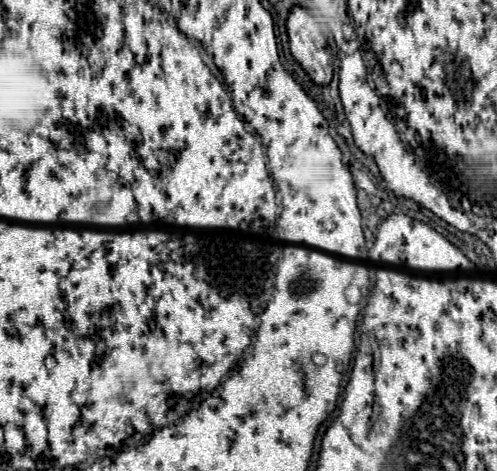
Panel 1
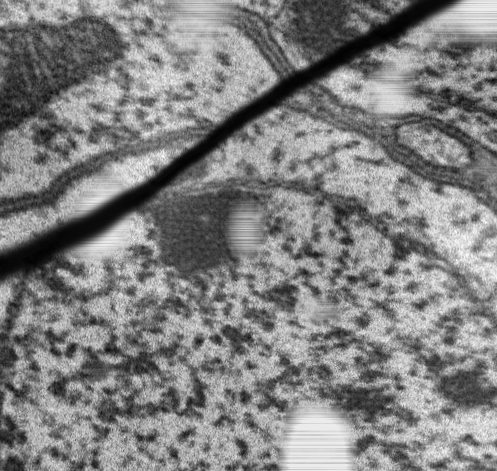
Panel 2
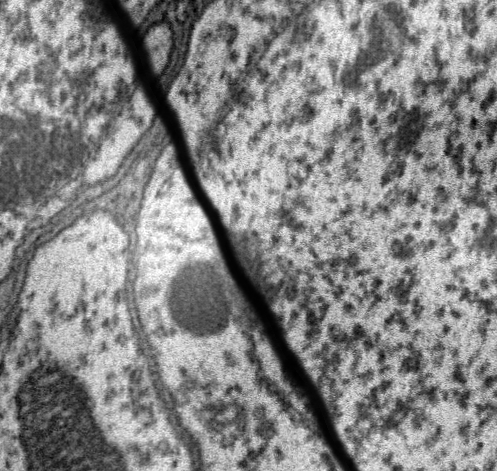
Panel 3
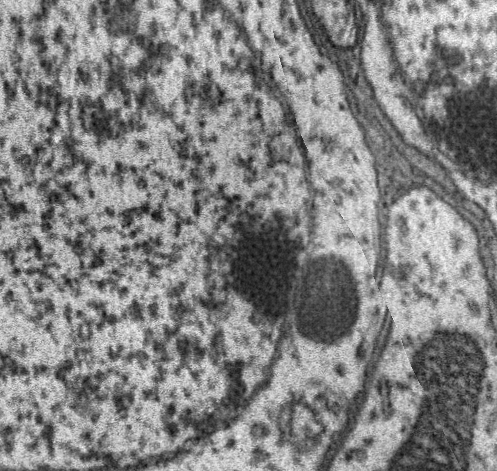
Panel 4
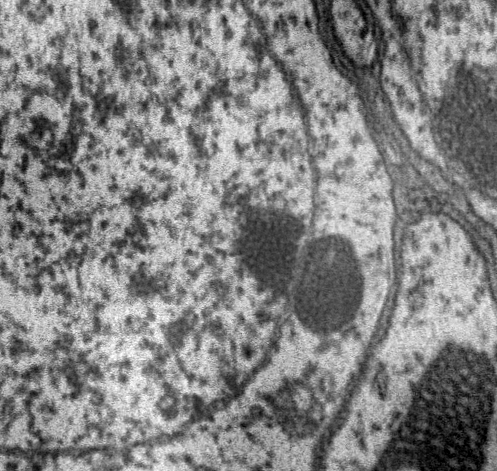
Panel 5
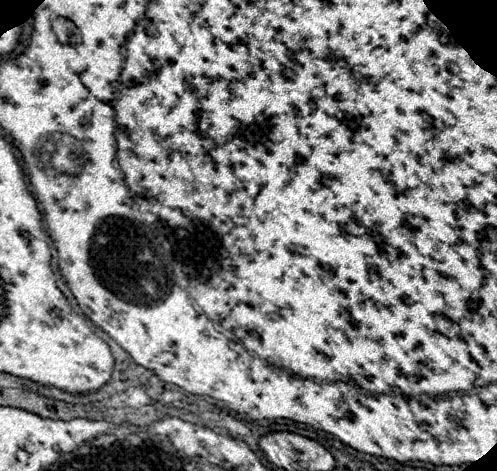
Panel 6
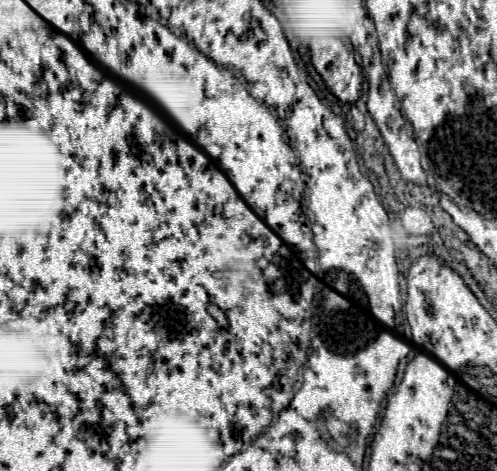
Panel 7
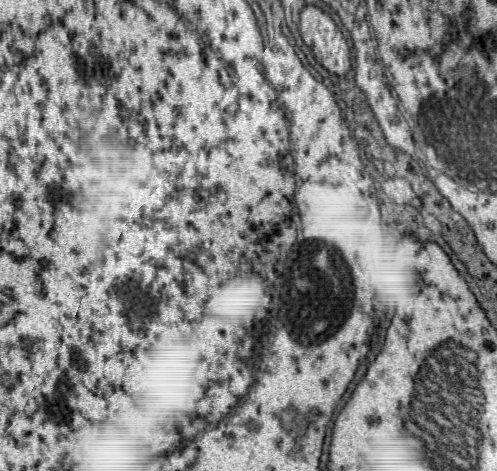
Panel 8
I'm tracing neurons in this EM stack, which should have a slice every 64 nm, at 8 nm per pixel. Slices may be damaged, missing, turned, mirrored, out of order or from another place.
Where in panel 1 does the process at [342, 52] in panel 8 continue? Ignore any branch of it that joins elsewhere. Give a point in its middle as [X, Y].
[308, 46]

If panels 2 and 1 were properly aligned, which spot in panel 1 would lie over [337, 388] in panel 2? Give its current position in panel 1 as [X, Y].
[82, 156]

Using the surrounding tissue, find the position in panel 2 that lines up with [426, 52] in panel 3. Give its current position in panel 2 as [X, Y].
[443, 423]

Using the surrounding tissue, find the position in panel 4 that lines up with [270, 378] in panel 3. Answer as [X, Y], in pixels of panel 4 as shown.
[257, 378]

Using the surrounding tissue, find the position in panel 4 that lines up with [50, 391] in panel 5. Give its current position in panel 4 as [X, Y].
[52, 415]

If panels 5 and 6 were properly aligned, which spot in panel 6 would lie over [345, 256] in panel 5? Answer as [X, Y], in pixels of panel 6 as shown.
[140, 295]

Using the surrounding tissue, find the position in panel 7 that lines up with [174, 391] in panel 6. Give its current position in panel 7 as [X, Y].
[383, 197]

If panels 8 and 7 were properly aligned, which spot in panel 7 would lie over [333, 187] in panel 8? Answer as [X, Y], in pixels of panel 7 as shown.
[347, 220]

